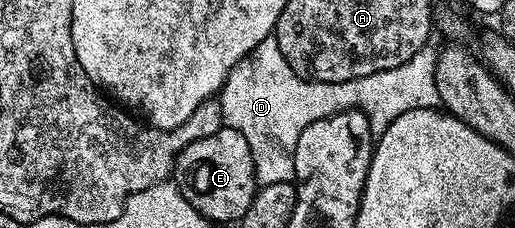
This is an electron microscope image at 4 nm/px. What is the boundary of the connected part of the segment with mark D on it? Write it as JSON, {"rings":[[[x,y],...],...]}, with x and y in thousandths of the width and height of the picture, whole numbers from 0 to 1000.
{"rings":[[[534,158],[509,171],[493,224],[485,224],[447,311],[435,386],[423,412],[431,469],[431,504],[441,561],[462,575],[470,610],[485,636],[485,680],[493,697],[497,789],[505,811],[567,794],[573,781],[571,662],[579,645],[579,592],[602,557],[602,539],[617,539],[617,522],[662,496],[674,478],[695,478],[711,504],[724,592],[736,592],[773,522],[773,504],[788,504],[798,478],[843,478],[854,461],[854,421],[847,377],[847,232],[825,206],[788,276],[769,303],[734,311],[726,329],[711,329],[678,355],[610,355],[596,338],[581,338],[567,307],[563,276],[548,241]]]}

